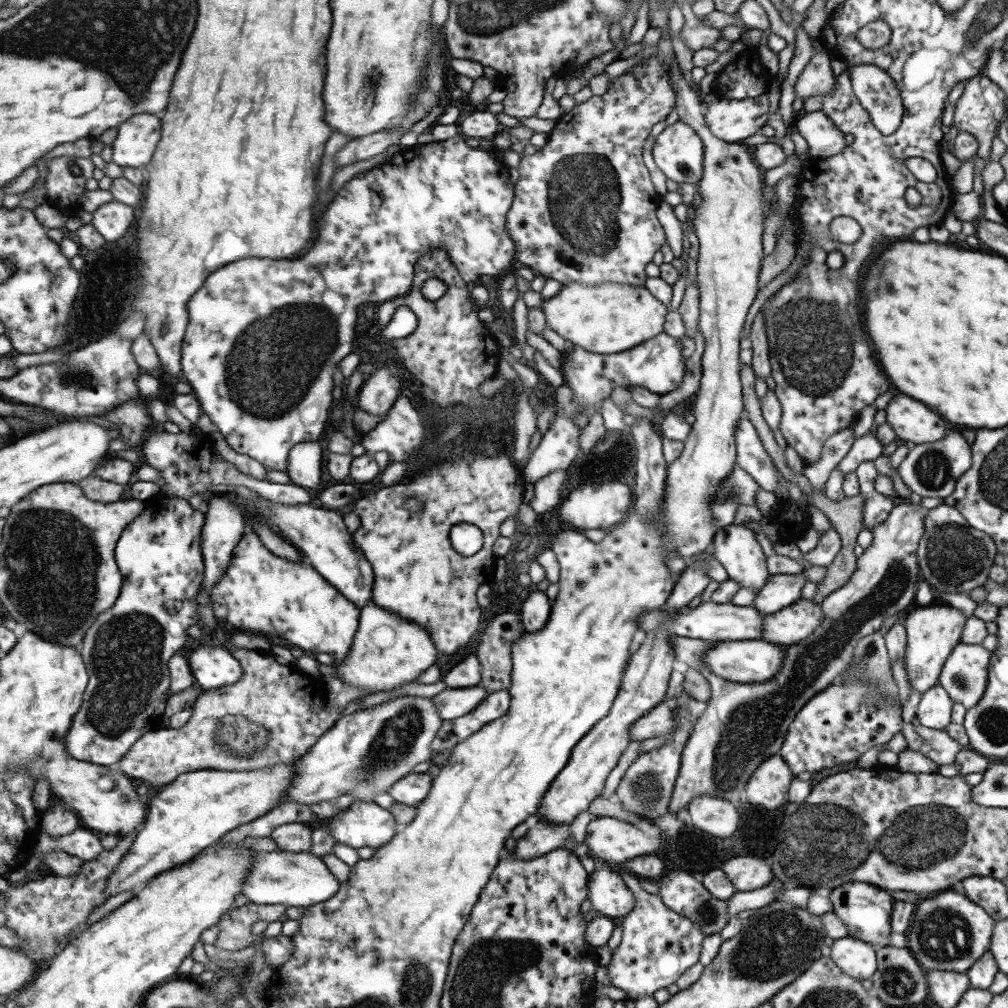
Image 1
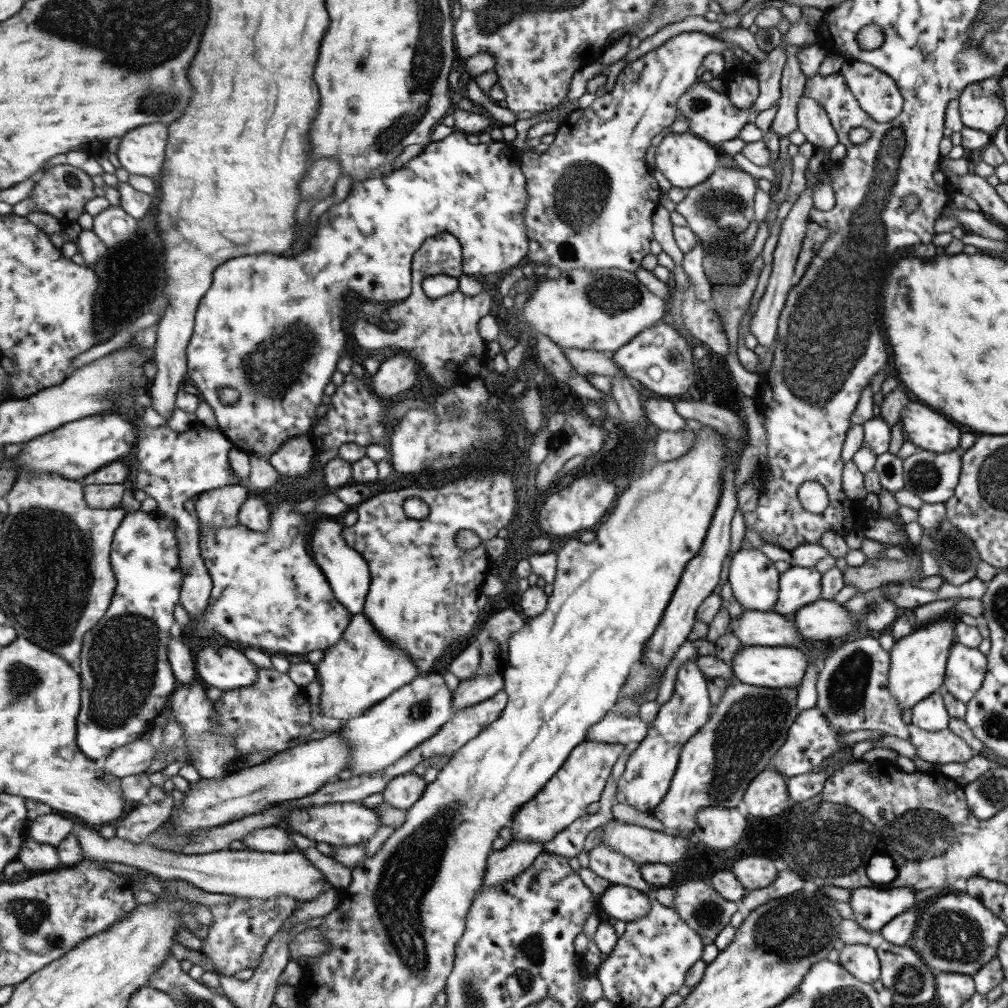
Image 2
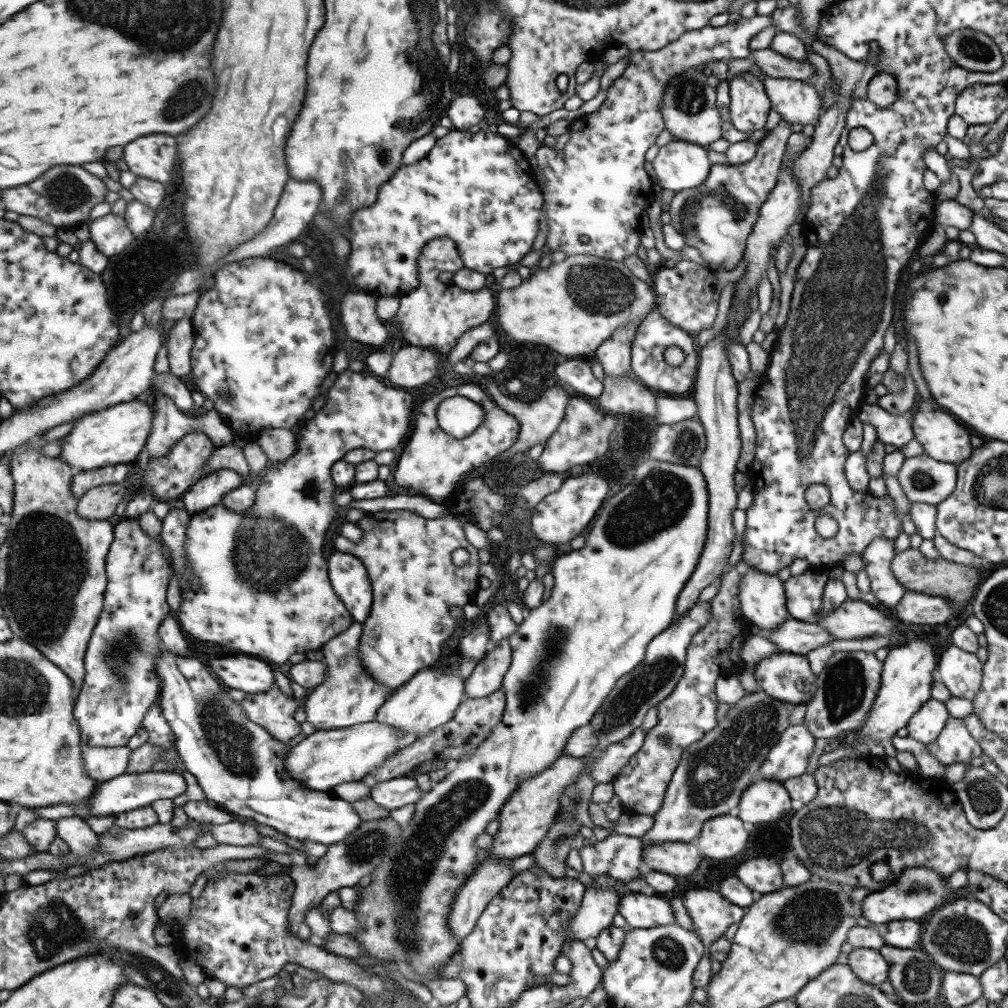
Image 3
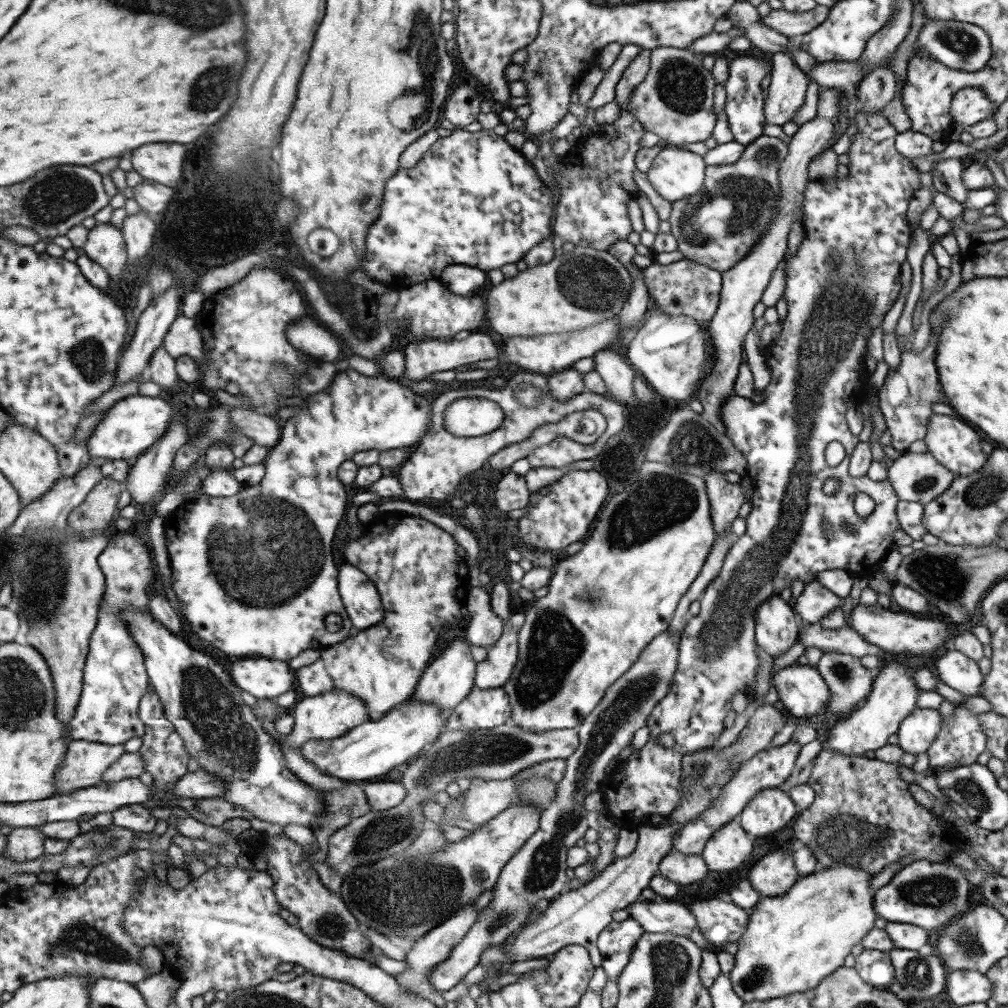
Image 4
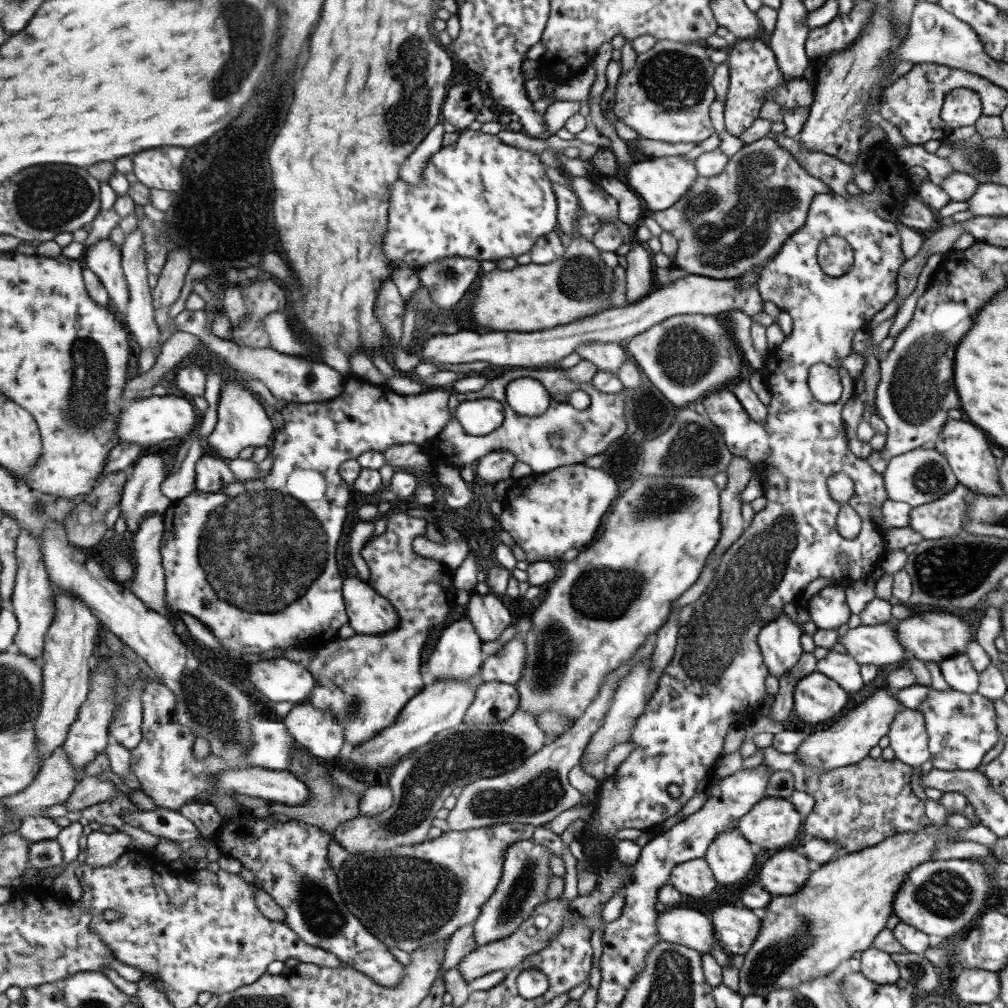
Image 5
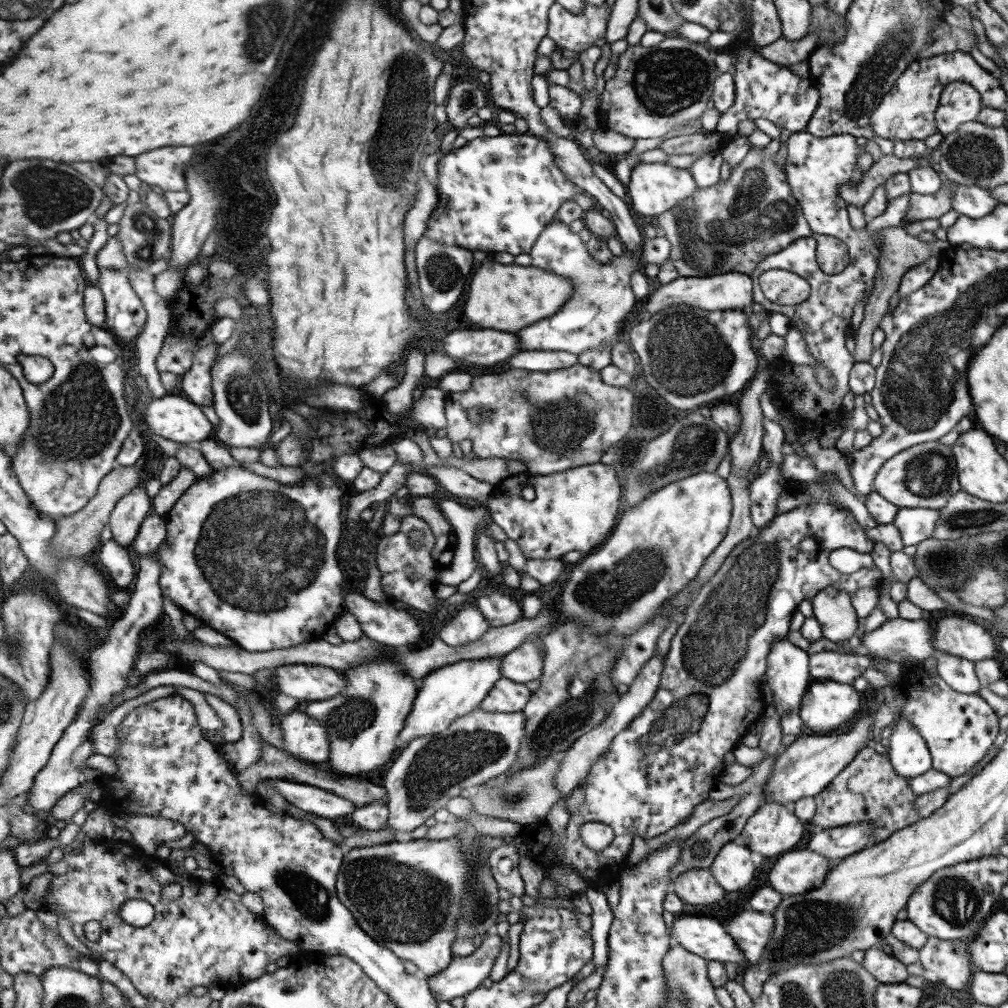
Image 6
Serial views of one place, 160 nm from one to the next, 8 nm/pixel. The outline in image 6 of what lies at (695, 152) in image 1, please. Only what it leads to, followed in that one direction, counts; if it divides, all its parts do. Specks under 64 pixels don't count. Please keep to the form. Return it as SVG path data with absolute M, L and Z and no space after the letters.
M637 163L633 165L626 187L626 196L631 208L642 216L657 216L671 210L680 202L687 199L695 190L696 184L688 169L675 168L665 163Z

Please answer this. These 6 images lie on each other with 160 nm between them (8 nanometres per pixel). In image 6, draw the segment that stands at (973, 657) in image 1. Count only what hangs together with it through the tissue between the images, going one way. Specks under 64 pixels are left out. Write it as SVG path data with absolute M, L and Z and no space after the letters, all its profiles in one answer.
M951 654L936 655L936 673L955 692L961 694L977 693L981 687L976 674L974 663Z

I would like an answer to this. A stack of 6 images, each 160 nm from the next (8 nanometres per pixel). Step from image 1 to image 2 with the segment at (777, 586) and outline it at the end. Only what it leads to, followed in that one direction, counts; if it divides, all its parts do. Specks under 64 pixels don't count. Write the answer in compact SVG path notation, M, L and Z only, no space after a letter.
M791 565L779 574L773 611L789 618L794 612L820 598L821 575L814 567L801 568Z

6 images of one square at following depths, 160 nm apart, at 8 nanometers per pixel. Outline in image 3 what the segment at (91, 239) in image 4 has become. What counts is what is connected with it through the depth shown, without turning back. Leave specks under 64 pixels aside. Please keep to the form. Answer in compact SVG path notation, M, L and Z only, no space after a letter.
M110 212L89 225L91 239L108 258L121 254L136 238L129 228L126 215L120 216Z

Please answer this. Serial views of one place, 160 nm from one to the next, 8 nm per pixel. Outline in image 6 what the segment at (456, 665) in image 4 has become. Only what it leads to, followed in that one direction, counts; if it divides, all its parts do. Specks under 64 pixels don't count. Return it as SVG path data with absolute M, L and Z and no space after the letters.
M462 604L459 612L439 631L439 636L453 648L475 642L493 628L478 605Z

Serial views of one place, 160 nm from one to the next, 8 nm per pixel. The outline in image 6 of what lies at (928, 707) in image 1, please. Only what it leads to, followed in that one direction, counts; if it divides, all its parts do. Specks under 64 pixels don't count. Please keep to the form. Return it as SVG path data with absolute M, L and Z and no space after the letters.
M901 714L888 735L886 750L889 764L897 776L909 780L931 769L931 757L924 740Z

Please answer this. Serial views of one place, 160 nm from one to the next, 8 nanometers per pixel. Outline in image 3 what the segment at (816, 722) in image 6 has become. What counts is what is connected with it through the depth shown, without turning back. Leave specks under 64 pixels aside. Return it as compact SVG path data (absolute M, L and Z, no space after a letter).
M771 653L754 665L757 688L773 700L789 704L806 703L816 689L816 676L811 673L805 655Z

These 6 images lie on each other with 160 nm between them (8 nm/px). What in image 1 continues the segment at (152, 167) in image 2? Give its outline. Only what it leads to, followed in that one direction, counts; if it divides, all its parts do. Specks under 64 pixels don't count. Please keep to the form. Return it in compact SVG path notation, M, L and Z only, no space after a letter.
M141 113L132 116L118 128L116 139L111 144L113 149L113 162L122 168L140 168L144 170L151 164L152 158L156 154L157 147L163 136L163 122L159 115L151 113Z

